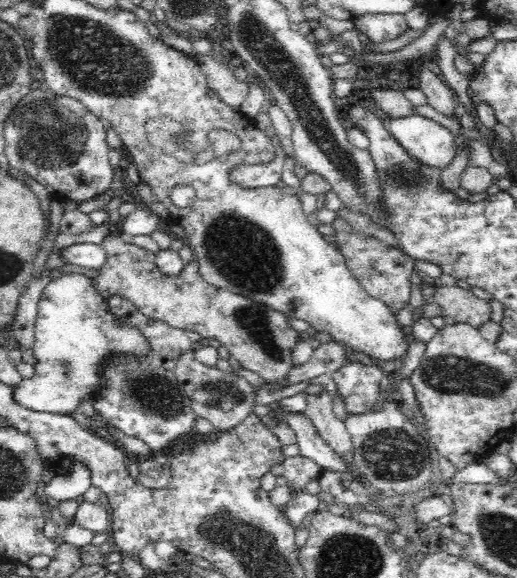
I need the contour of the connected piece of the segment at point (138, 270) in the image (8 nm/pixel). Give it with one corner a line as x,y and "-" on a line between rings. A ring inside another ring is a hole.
116,230
106,236
101,245
106,249
108,258
106,258
104,266
98,268
98,275
90,278
93,280
94,288
99,293
106,298
122,295
130,303
134,303
145,317
166,321
174,328
198,333
203,336
204,342
209,338
216,338
222,346
229,350
231,356
234,356
243,368
256,372
266,383
282,383
286,380
286,374
290,372
290,368
294,367
291,348
297,343
298,339
303,337
302,334
290,326
289,317
286,314
278,312
257,300
208,284
198,272
196,259
184,266
180,276
164,276
157,269
154,252
122,241

